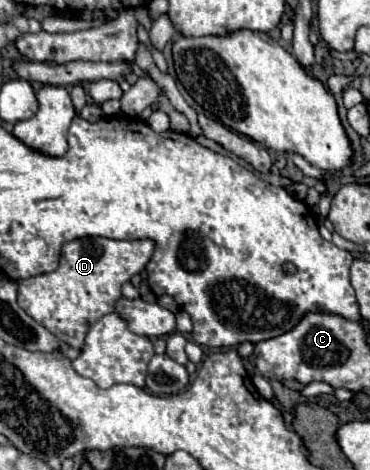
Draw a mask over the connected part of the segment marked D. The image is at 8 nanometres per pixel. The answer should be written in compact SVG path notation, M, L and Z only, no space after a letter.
M84 237L62 245L62 261L54 273L36 275L18 283L20 307L60 341L80 349L88 327L106 313L112 313L122 285L140 273L154 253L154 241L116 241L104 237Z

